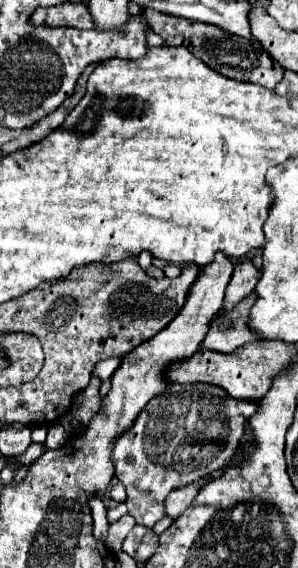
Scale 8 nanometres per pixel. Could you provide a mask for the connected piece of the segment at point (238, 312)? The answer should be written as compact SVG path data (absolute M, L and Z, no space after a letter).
M255 293L245 297L233 311L219 313L211 327L207 337L203 339L205 349L219 351L219 353L231 353L237 347L255 341L255 335L251 335L251 329L247 327L247 315L255 303Z

